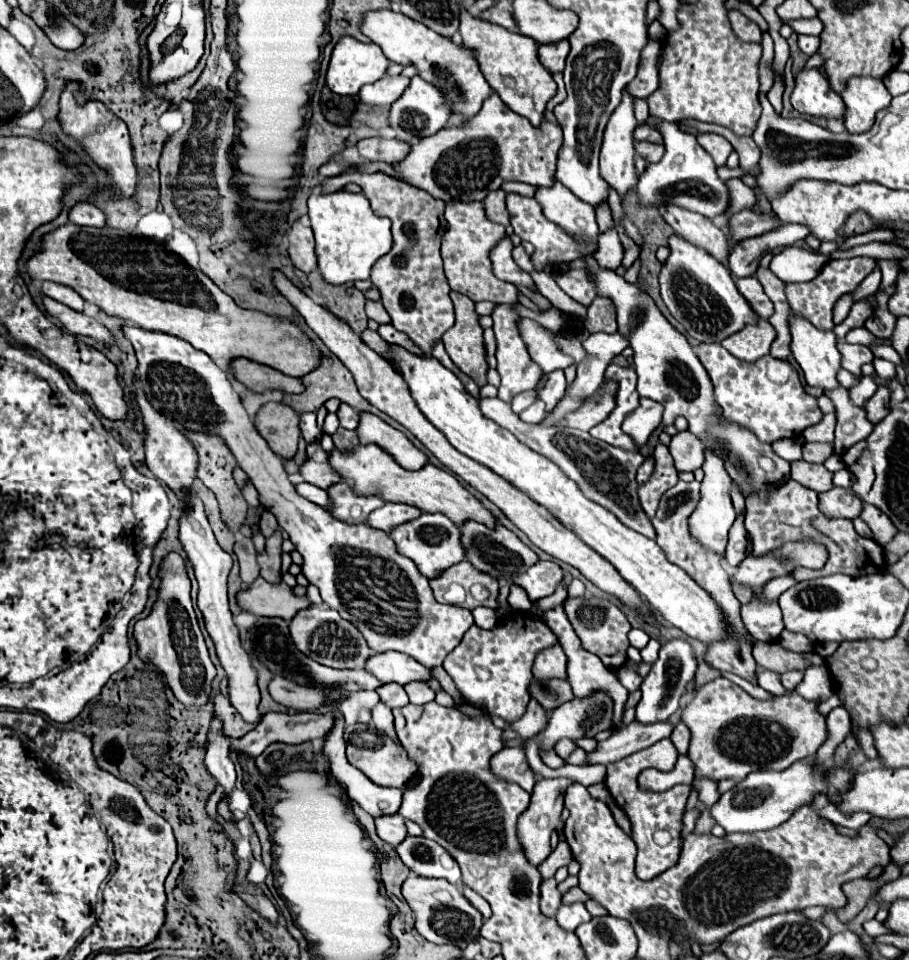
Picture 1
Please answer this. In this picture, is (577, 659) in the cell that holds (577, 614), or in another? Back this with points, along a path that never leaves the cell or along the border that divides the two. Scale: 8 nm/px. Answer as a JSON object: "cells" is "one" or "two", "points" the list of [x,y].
{"cells":"two","points":[[563,605],[564,612],[572,623],[577,637],[580,637],[583,647],[589,653],[596,654],[598,658],[601,658],[604,666]]}

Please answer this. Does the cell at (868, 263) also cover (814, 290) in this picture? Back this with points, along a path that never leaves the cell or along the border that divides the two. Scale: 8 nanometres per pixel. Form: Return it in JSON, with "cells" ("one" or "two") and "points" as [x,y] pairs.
{"cells":"one","points":[[838,282],[829,296]]}

